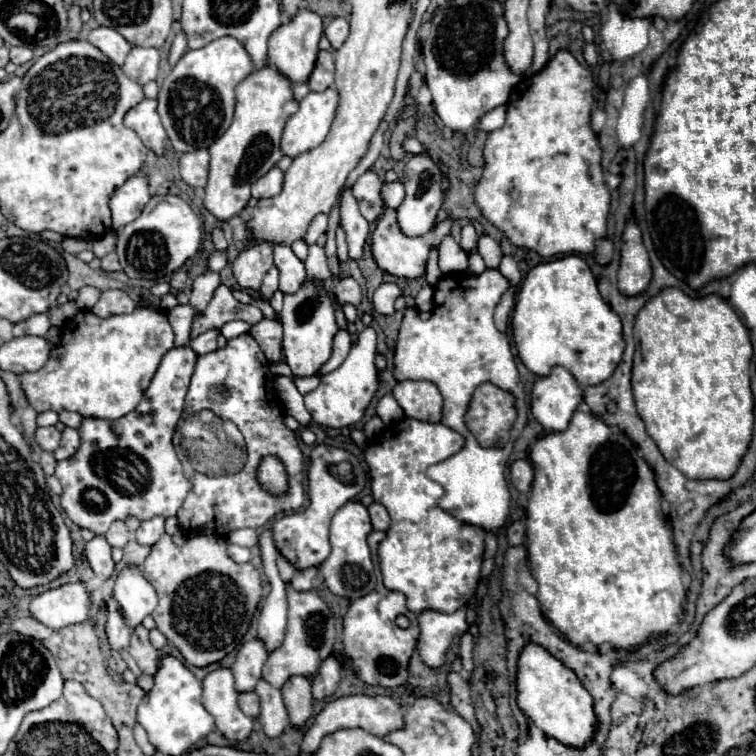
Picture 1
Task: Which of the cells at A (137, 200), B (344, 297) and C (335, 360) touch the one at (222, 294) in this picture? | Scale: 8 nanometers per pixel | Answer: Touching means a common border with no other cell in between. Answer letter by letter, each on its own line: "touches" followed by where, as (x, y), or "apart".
A: apart
B: apart
C: apart

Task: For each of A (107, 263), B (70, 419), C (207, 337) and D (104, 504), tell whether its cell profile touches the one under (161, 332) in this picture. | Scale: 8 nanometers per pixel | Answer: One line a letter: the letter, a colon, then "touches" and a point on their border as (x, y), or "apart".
A: apart
B: touches (72, 411)
C: apart
D: touches (141, 398)

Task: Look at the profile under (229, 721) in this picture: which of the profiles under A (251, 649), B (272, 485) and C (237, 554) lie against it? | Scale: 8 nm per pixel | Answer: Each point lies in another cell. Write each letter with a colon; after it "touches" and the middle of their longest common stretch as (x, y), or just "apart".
A: touches (234, 681)
B: apart
C: apart

